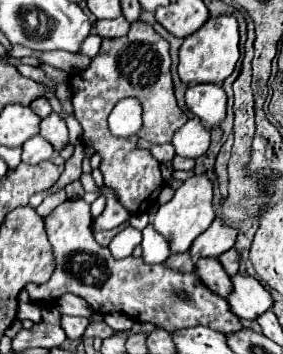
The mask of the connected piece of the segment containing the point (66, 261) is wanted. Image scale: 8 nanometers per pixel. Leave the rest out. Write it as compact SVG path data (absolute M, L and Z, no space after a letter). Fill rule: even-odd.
M83 199L65 201L45 219L45 229L55 251L57 267L47 283L29 283L25 287L31 303L53 305L63 293L73 293L83 297L89 307L101 315L121 311L139 323L153 323L169 333L195 325L209 325L225 335L243 329L241 319L231 313L227 299L207 289L195 273L179 273L167 265L147 265L141 257L127 257L121 261L113 259L111 251L103 249L93 239L91 223L93 217L89 213L89 205ZM175 291L185 291L189 295L187 301L175 299Z

